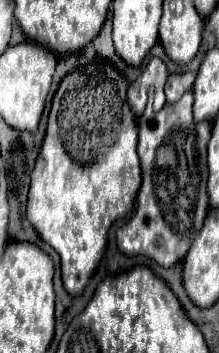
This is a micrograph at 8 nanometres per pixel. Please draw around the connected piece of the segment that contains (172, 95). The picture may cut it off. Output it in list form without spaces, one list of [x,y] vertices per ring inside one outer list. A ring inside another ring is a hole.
[[[184,72],[184,74],[170,74],[166,80],[166,104],[174,104],[182,98],[184,92],[192,90],[196,72]]]

